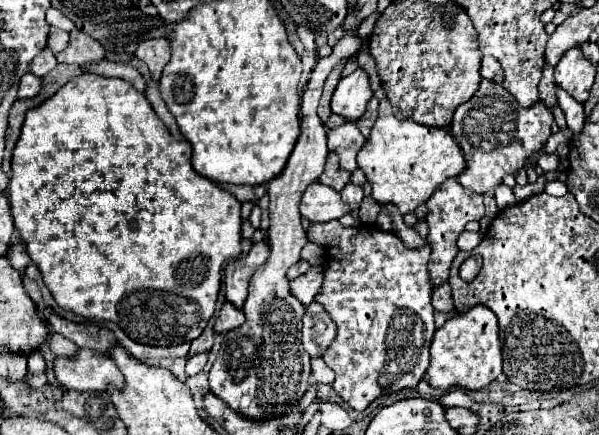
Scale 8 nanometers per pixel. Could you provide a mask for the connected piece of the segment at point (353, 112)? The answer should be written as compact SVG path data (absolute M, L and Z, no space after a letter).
M357 68L353 74L341 78L341 82L337 84L331 98L331 110L333 114L339 114L349 122L355 122L365 114L367 102L371 98L373 90L369 86L369 78L361 68Z

